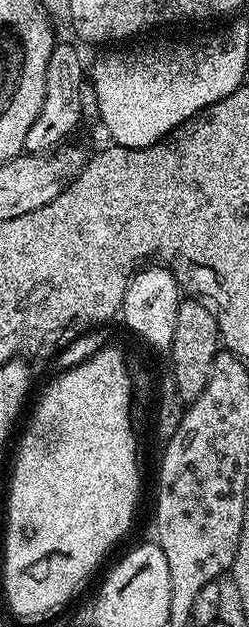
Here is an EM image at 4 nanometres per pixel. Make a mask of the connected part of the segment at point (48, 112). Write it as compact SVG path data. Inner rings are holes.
M56 42L53 53L49 53L49 69L45 69L45 101L37 121L33 121L33 129L25 137L28 152L49 151L70 136L67 134L78 125L83 111L83 87L85 91L85 63L83 67L78 49L71 43Z

